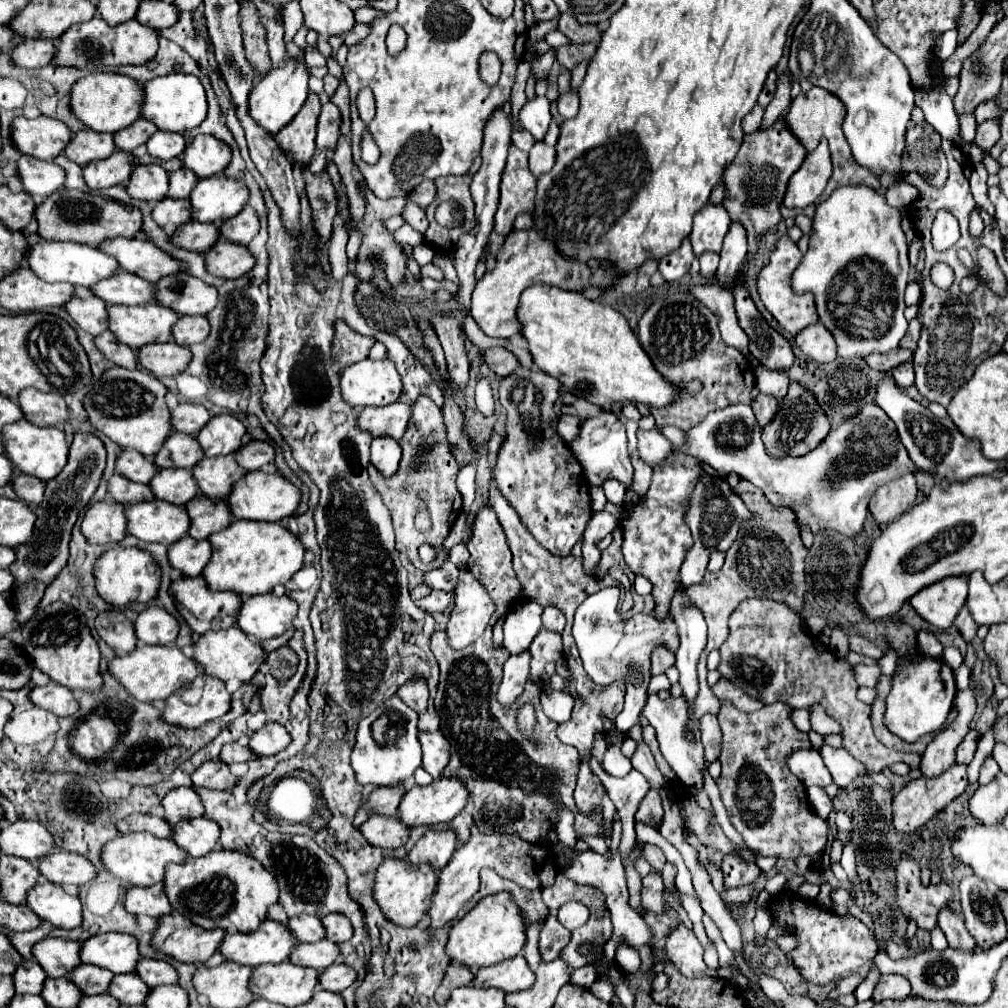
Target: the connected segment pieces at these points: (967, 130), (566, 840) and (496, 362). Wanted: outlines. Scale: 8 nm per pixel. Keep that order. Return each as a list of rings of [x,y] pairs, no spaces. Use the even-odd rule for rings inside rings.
[[[963,114],[963,116],[959,118],[959,124],[961,124],[961,138],[963,138],[965,142],[973,142],[975,130],[977,130],[975,116],[973,116],[973,114]]]
[[[563,810],[563,814],[561,814],[561,822],[559,822],[559,830],[557,830],[557,834],[559,834],[559,842],[563,842],[563,844],[567,844],[567,846],[573,846],[575,844],[575,832],[573,832],[573,818],[571,818],[571,814],[567,814],[565,810]]]
[[[503,346],[485,350],[485,360],[487,360],[487,364],[491,366],[491,370],[493,370],[499,378],[505,378],[505,376],[513,374],[513,372],[521,366],[519,358],[517,358],[513,352],[509,352],[507,348],[503,348]]]

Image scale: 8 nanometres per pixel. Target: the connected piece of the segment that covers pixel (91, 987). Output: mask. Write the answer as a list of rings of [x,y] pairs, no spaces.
[[[81,964],[71,972],[69,978],[75,980],[75,984],[79,984],[85,996],[91,996],[91,994],[103,994],[109,988],[113,974],[111,970],[103,970],[93,964]]]

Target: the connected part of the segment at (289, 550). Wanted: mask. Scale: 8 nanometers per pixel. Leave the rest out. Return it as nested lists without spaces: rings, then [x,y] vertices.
[[[235,518],[227,530],[211,534],[213,558],[203,570],[211,590],[235,590],[243,596],[267,594],[279,584],[287,584],[301,568],[305,548],[301,540],[277,522],[255,522]]]

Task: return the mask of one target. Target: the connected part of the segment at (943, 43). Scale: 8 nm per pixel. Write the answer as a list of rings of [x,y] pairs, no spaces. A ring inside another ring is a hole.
[[[949,30],[942,34],[934,49],[935,56],[942,61],[948,59],[958,46],[957,35],[957,30]]]

